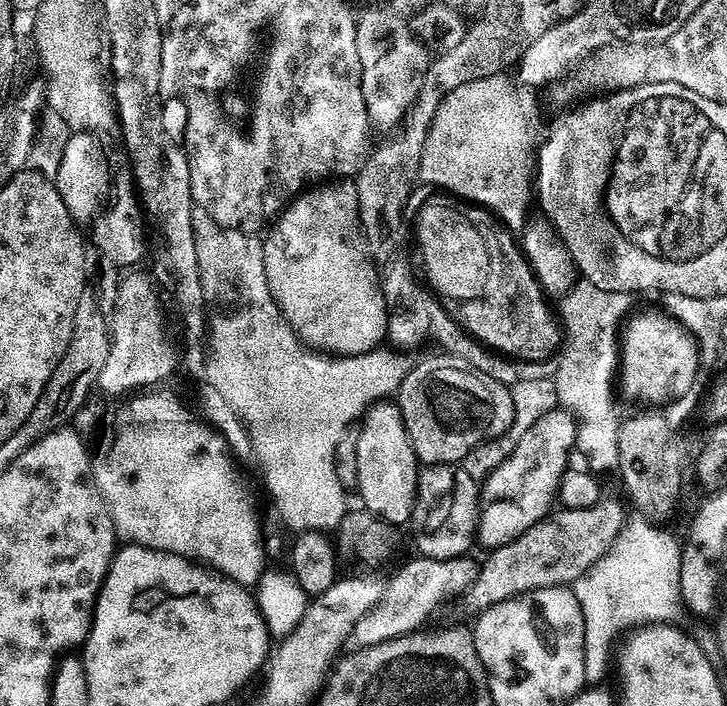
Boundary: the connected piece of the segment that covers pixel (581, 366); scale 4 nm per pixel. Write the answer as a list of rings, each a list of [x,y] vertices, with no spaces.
[[[580,278],[573,285],[571,292],[559,303],[561,306],[560,312],[558,308],[558,316],[562,321],[562,343],[555,357],[556,370],[552,377],[555,382],[555,396],[557,405],[570,413],[576,422],[577,453],[580,452],[584,456],[589,464],[587,467],[596,474],[608,470],[615,471],[620,465],[618,430],[621,423],[612,398],[612,388],[614,392],[614,379],[618,368],[618,329],[629,315],[628,307],[631,306],[632,300],[634,300],[633,293],[598,290],[598,286]]]

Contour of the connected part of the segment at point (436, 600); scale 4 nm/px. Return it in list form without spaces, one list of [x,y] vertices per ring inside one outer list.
[[[417,555],[416,560],[408,560],[383,585],[378,602],[358,618],[350,637],[351,643],[364,647],[390,638],[405,636],[423,629],[428,619],[435,614],[436,608],[447,600],[463,597],[468,588],[475,583],[478,564],[468,560],[467,555],[455,556],[452,560],[435,560],[429,556]]]

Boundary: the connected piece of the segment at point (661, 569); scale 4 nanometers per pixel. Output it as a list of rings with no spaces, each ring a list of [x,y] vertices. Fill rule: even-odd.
[[[639,514],[625,515],[624,523],[618,530],[610,550],[586,570],[586,574],[579,576],[570,586],[573,594],[578,598],[578,606],[582,610],[584,619],[584,679],[588,682],[600,682],[604,670],[610,666],[610,652],[612,635],[623,624],[631,620],[636,622],[676,622],[679,616],[686,612],[683,596],[680,595],[680,550],[681,541],[675,540],[668,532],[662,532],[651,521]]]

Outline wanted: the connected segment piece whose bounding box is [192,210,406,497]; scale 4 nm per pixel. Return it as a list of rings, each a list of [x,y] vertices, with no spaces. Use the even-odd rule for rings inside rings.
[[[199,210],[192,213],[192,225],[194,226],[194,250],[198,260],[198,274],[202,284],[202,298],[206,309],[206,355],[203,357],[203,364],[208,368],[208,376],[215,388],[221,393],[224,399],[232,404],[234,414],[245,427],[246,434],[249,435],[251,455],[260,467],[260,472],[264,475],[264,484],[268,489],[267,495],[271,496],[340,496],[346,490],[338,482],[336,473],[336,447],[338,438],[342,438],[344,432],[349,431],[363,417],[366,409],[391,394],[399,393],[400,384],[404,381],[406,363],[403,355],[389,350],[384,346],[377,346],[370,352],[363,352],[357,356],[340,356],[337,358],[325,358],[320,354],[313,354],[305,350],[298,343],[295,332],[288,327],[278,310],[274,298],[270,294],[270,286],[266,282],[266,266],[264,265],[264,242],[259,235],[251,232],[239,232],[218,226],[207,214]]]

